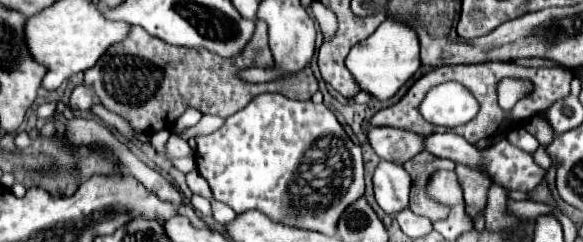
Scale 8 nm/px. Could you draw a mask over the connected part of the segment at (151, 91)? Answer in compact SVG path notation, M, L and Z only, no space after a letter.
M262 20L256 22L256 34L254 34L254 42L250 42L250 50L246 50L246 54L242 54L242 58L218 58L216 54L210 54L208 50L186 50L186 48L178 48L172 46L168 42L162 42L160 38L154 38L150 34L146 34L146 30L132 26L126 42L120 42L118 46L112 46L100 60L98 66L86 70L84 74L84 82L88 86L92 86L94 94L100 98L100 104L110 110L116 112L118 116L122 116L124 120L130 122L132 128L142 130L144 134L154 134L158 130L164 128L172 128L172 124L176 122L176 118L186 110L186 108L196 108L202 114L212 114L212 116L230 116L238 110L242 110L250 98L254 98L260 92L280 92L286 98L292 100L310 100L312 94L318 90L318 80L314 80L314 74L310 70L310 66L294 72L294 74L284 74L278 80L272 80L268 84L248 84L240 78L240 72L246 68L274 68L274 58L268 50L268 36L266 36L266 24Z

